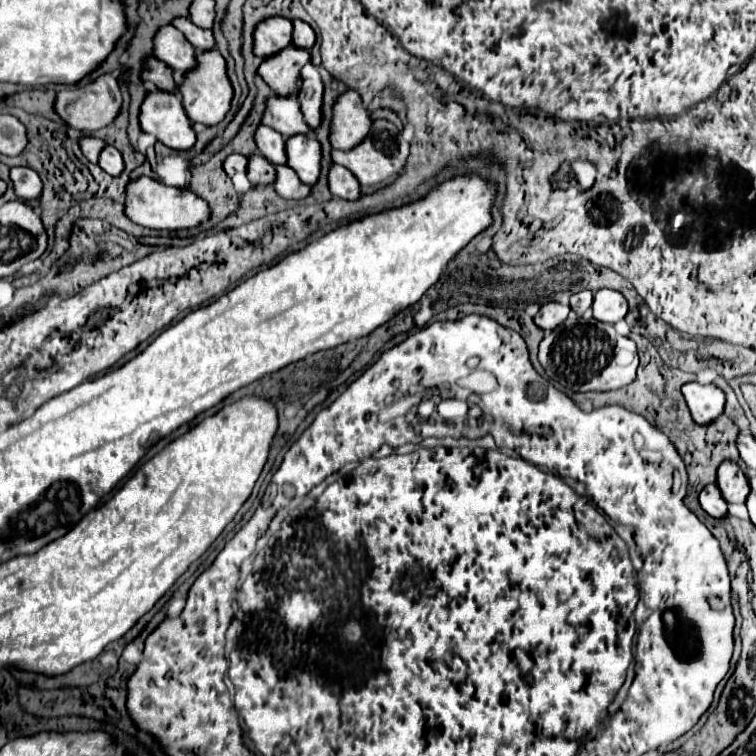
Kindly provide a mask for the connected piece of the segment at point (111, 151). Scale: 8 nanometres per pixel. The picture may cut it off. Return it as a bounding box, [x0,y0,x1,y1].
[98,146,124,176]

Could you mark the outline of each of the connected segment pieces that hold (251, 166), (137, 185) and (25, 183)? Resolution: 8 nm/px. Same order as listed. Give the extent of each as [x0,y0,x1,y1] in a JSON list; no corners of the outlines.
[[246,154,276,186],[124,176,210,230],[10,168,42,200]]

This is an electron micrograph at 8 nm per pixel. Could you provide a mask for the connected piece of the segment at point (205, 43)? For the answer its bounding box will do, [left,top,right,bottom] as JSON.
[172,16,214,52]

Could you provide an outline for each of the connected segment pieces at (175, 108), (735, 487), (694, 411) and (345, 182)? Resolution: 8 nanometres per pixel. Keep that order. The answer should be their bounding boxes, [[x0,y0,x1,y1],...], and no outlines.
[[140,92,196,150],[716,460,750,504],[682,382,726,426],[328,164,360,200]]

